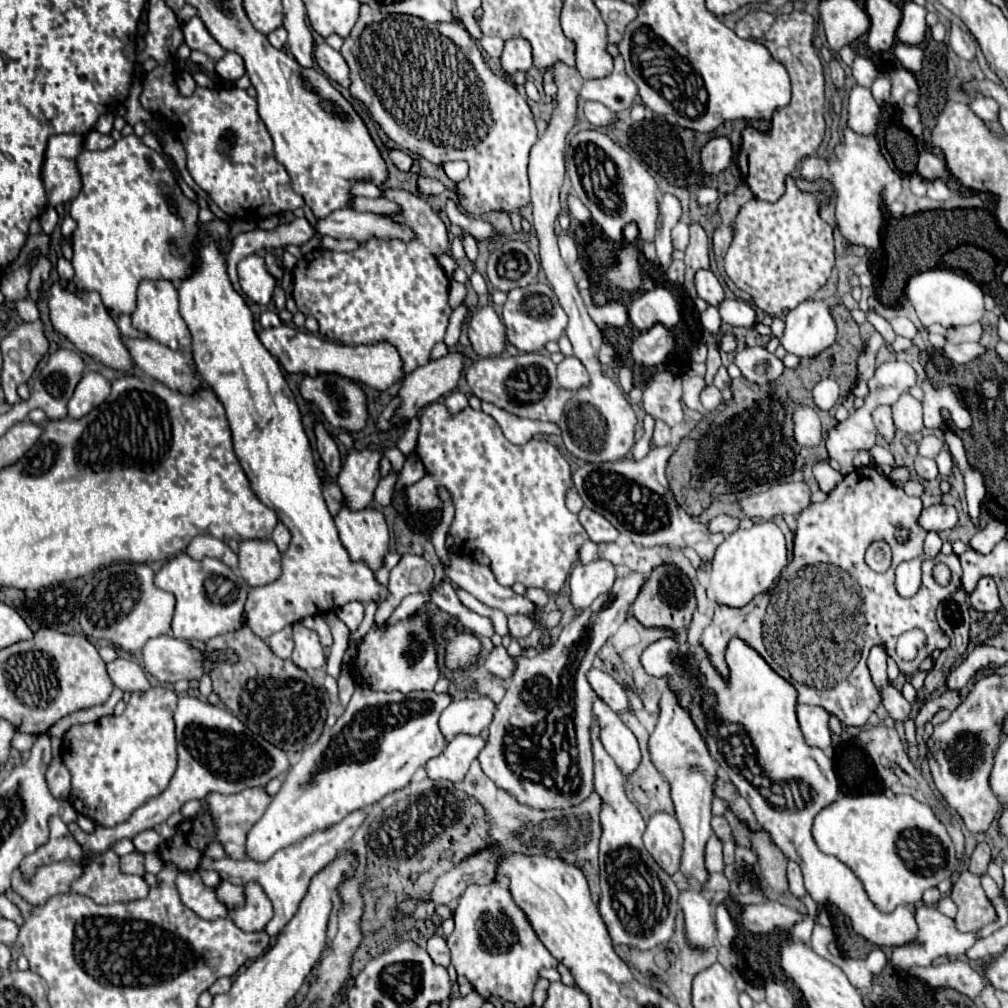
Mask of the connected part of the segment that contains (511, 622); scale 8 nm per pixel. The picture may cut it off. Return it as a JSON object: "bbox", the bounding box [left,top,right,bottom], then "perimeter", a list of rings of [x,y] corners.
{"bbox":[508,615,534,639],"perimeter":[[[510,615],[508,617],[508,629],[510,629],[510,635],[522,639],[522,637],[528,637],[532,633],[534,623],[526,615]]]}

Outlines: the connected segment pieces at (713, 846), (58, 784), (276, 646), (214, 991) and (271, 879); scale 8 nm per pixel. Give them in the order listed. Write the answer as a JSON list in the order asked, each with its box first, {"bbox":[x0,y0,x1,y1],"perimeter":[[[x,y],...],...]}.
[{"bbox":[704,835,724,873],"perimeter":[[[712,835],[710,841],[706,843],[704,851],[704,865],[708,873],[722,873],[724,871],[724,859],[722,859],[722,841]]]},{"bbox":[45,757,70,799],"perimeter":[[[60,757],[52,759],[45,777],[48,789],[56,799],[68,799],[68,795],[70,795],[70,773],[64,767]]]},{"bbox":[268,625,294,659],"perimeter":[[[286,625],[282,631],[274,633],[272,637],[268,637],[268,645],[272,647],[272,651],[282,657],[282,659],[290,659],[292,649],[294,649],[294,641],[292,641],[292,625]]]},{"bbox":[208,977,232,995],"perimeter":[[[220,977],[214,981],[214,985],[208,989],[210,995],[220,995],[220,993],[226,993],[230,991],[230,985],[232,985],[232,979],[230,977]]]},{"bbox":[198,811,364,937],"perimeter":[[[354,811],[350,813],[348,817],[344,817],[340,823],[324,829],[324,831],[316,831],[314,835],[308,835],[306,839],[278,851],[272,859],[268,859],[266,863],[258,863],[258,861],[236,861],[236,859],[230,859],[230,857],[224,857],[220,861],[210,861],[206,855],[202,857],[198,869],[214,869],[220,873],[222,879],[230,881],[230,883],[236,883],[236,885],[242,885],[242,883],[258,883],[264,893],[268,895],[268,899],[272,901],[274,905],[274,917],[272,921],[266,925],[266,933],[270,937],[276,937],[288,923],[290,919],[296,915],[298,907],[300,907],[300,901],[304,899],[308,887],[310,887],[310,881],[314,875],[318,875],[318,871],[322,871],[330,861],[334,861],[350,843],[354,831],[360,827],[360,823],[364,821],[364,813],[360,811]]]}]

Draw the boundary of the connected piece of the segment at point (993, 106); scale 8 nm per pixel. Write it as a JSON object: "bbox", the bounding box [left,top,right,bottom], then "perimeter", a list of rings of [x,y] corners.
{"bbox":[970,97,1000,121],"perimeter":[[[976,97],[970,105],[970,109],[984,121],[998,121],[1000,105],[990,97]]]}

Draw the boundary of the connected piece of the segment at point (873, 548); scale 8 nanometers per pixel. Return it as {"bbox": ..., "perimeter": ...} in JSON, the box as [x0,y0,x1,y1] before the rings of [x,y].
{"bbox":[866,539,892,573],"perimeter":[[[878,539],[878,541],[872,541],[870,547],[866,549],[866,565],[876,571],[876,573],[882,573],[890,567],[892,563],[892,549],[888,549],[886,541],[884,539]]]}

